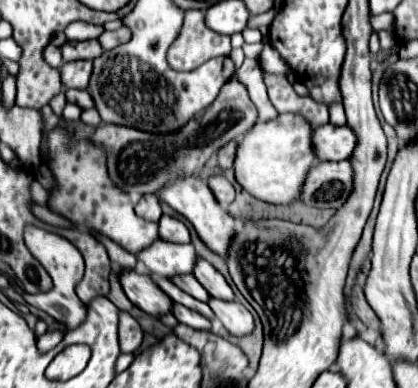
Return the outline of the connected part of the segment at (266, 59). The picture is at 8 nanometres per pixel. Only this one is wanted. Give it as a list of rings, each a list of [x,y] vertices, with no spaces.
[[[264,42],[264,50],[260,54],[260,68],[268,74],[288,74],[290,72],[288,64],[278,56],[278,52],[268,42]]]

